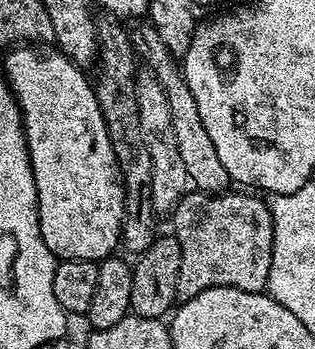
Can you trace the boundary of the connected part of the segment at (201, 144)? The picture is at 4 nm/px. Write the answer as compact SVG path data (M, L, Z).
M142 21L135 31L129 32L130 43L134 46L135 56L142 59L145 66L164 85L164 93L168 96L168 106L172 112L172 125L176 132L176 145L180 145L180 158L184 160L184 173L189 186L195 191L203 191L206 195L221 195L231 186L232 180L228 169L220 161L216 153L216 145L212 145L212 137L208 137L208 129L204 129L204 121L200 121L200 109L196 109L196 97L192 97L192 89L188 89L186 79L182 75L179 60L171 55L160 41L160 36L149 21Z

